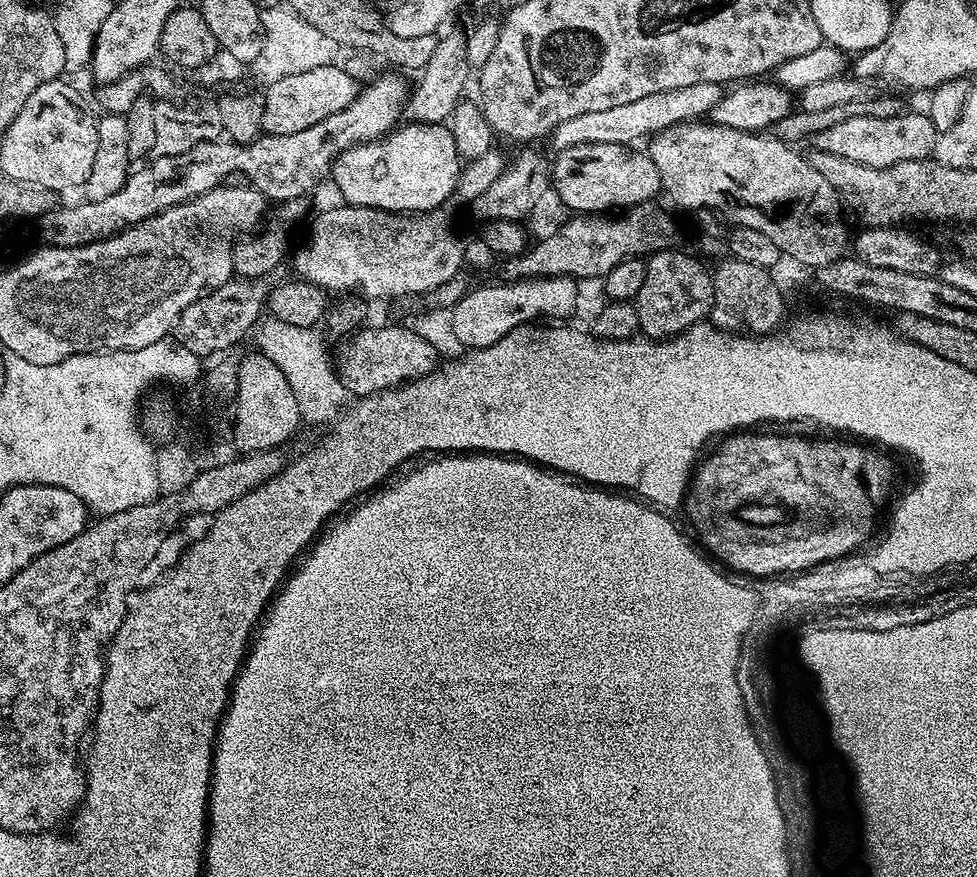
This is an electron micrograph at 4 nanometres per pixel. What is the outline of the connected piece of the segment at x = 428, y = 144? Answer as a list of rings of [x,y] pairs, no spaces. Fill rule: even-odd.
[[[404,122],[392,128],[381,139],[353,144],[331,162],[330,178],[342,192],[344,204],[358,207],[376,207],[402,213],[428,212],[445,205],[460,177],[462,159],[455,148],[451,127],[443,123],[422,124]]]

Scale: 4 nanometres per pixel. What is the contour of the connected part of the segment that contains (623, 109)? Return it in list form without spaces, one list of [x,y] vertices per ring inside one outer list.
[[[700,82],[676,90],[659,91],[638,98],[635,102],[614,106],[613,109],[596,110],[580,114],[567,122],[562,122],[550,134],[553,151],[564,151],[582,144],[632,144],[635,138],[652,136],[662,129],[675,124],[690,122],[705,117],[724,95],[723,85]]]

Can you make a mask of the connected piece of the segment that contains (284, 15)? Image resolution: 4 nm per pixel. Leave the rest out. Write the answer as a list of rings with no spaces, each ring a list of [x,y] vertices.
[[[264,6],[259,14],[259,21],[262,22],[264,40],[261,53],[254,62],[248,65],[248,72],[258,79],[264,79],[265,83],[278,81],[282,77],[289,77],[291,74],[300,74],[310,70],[314,66],[334,64],[339,61],[338,54],[342,49],[332,38],[310,26],[299,15],[289,7]]]

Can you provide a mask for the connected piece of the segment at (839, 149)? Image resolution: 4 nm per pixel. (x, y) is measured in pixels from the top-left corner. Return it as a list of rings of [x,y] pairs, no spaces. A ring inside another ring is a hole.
[[[905,110],[900,116],[890,118],[849,118],[846,122],[816,134],[814,143],[819,151],[842,154],[842,158],[850,158],[850,162],[862,162],[862,166],[889,168],[894,166],[894,162],[929,159],[936,147],[937,135],[927,114],[923,111]]]

